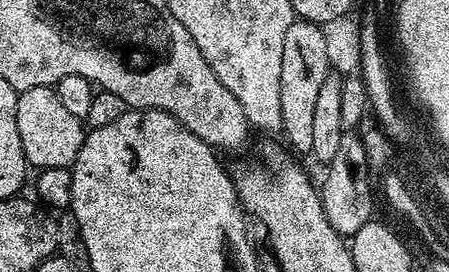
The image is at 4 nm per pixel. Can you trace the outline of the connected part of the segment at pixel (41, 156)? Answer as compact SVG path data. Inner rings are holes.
M55 86L35 87L19 92L16 97L18 137L22 137L22 149L29 164L36 169L50 167L71 168L84 144L85 124L72 116L58 101Z

